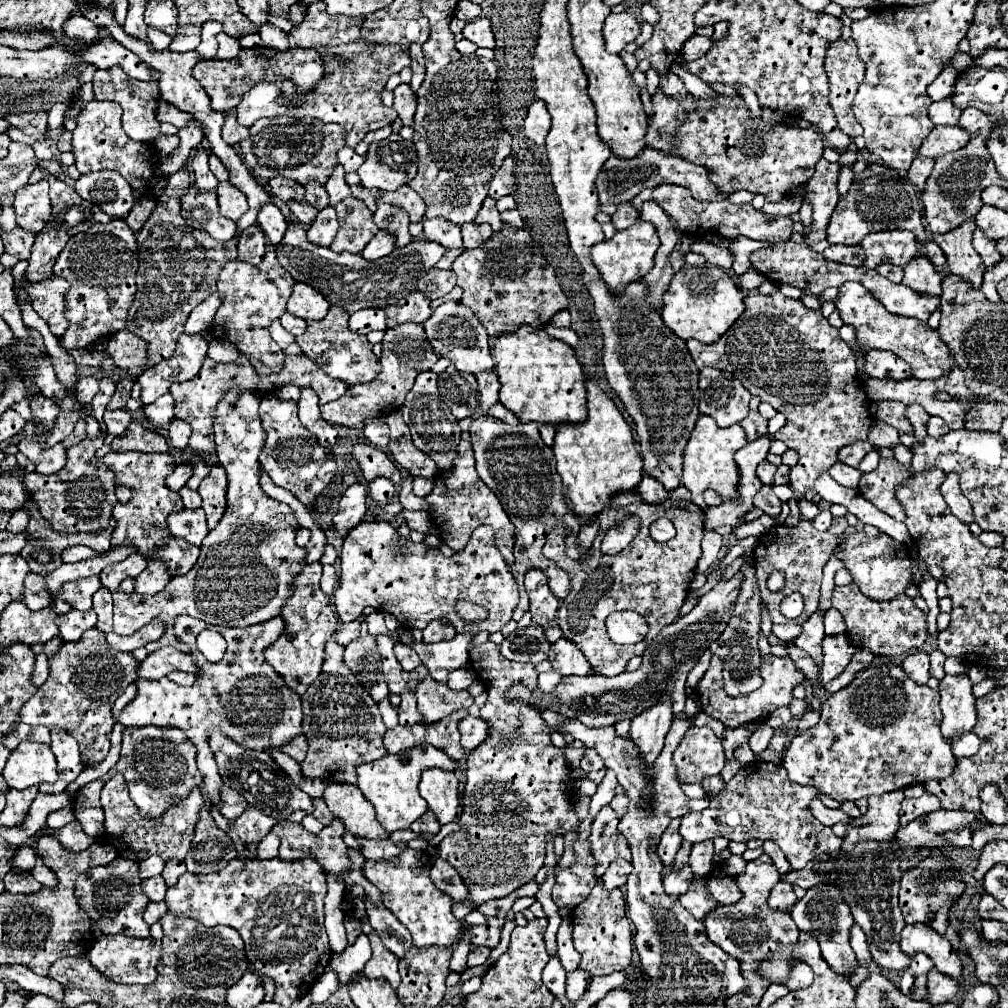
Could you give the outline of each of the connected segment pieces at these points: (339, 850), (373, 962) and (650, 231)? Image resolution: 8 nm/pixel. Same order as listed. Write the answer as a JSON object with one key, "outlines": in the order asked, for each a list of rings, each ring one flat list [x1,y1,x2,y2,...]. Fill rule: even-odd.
{"outlines":[[[337,818,333,820,331,826,323,828,319,836,305,832,301,824,293,822,279,822,271,832,281,838,281,848,279,848,281,860,293,862,305,856,315,856,327,874,343,876,349,870,347,846,341,838,343,824]],[[375,932,369,934,369,940,371,940,373,956,365,964,363,974,367,978,385,978,387,982,391,982,393,988,397,988,399,986,399,972,397,972,399,958,395,954,389,954,389,950,385,950,385,946,381,946,381,938,377,938]],[[637,220,631,228,615,232,615,236,611,240,595,244,591,248,591,256,593,256,597,270,601,272,603,282,613,292,613,296,621,296,631,282,641,280,653,268,653,256,655,256,657,248,659,248,659,236,657,236,655,226,649,222]]]}

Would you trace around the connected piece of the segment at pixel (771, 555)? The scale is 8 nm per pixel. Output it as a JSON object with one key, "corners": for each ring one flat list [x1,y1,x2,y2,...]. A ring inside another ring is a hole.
{"corners":[[833,518,833,524,829,526,829,530,819,532,813,528,813,524,809,520,801,520,795,528,789,528,785,524,777,524,773,526,767,534,763,534,759,538,759,546,753,552,753,560,755,560,755,570,757,570,757,580,759,580,759,590,761,590,761,598,763,602,769,606,769,614,773,618,773,624,783,624,787,618,781,614,779,604,783,598,787,598,793,592,799,592,805,600,805,610,799,618,795,618,795,624,803,624,819,606,819,588,821,588,821,572,827,564,827,560,831,558,833,548,841,542,841,538,845,538,845,528,847,528,847,520,845,518],[781,570,787,576,787,586,781,592,771,592,767,588,767,578,771,572]]}

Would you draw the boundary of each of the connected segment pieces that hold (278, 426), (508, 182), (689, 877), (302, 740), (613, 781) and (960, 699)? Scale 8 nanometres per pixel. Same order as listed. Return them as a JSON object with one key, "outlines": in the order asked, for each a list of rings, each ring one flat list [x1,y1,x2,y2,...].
{"outlines":[[[265,396,259,406,259,418,263,430,267,432,267,440,259,458,261,468,271,476,277,486,283,486,285,490,293,492,295,498,309,508,317,494,323,490,323,476,335,476,337,472,333,450,327,452,317,446,317,438,313,438,313,434,309,434,309,430,301,426,297,418,297,404,291,400]],[[509,156,503,166,497,170,497,174,491,180,489,196,493,200,499,200,507,194,515,194,515,158]],[[687,866,677,870,677,868,669,868,663,876,663,884,665,884,665,892,667,894,675,894,681,896,689,890,689,882,693,882,693,870,689,870]],[[301,734,301,736,293,738,293,742,289,742,289,746,283,746,281,750,285,754,289,754,293,760,301,762,305,758,305,754,307,754,307,738]],[[607,772,605,778,603,778,603,782,601,782,601,786,597,788,595,796,591,798,591,810,589,810,591,816,595,816,605,804,609,804,613,800,615,786,617,786,617,776,613,772]],[[967,674,945,676,939,684,941,710,943,710,941,734,947,742,951,742,955,736,971,732,971,728,975,726,977,712,971,686,973,684]]]}

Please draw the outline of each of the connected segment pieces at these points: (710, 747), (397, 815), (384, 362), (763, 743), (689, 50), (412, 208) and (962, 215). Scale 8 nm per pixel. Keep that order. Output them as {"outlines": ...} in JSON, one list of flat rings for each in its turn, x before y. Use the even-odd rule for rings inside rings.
{"outlines":[[[693,726,675,750,673,760,679,772,679,782,701,782,705,776,721,772,725,752,711,728]],[[425,744,399,754,385,754,383,758,371,764,357,766,357,788,375,806,377,820,387,832,407,830,427,810,427,802,421,798,417,784,419,784,421,772,431,766,441,766,443,770,455,770,457,762,453,762,445,752]],[[401,324,397,328,385,330,383,338,383,356,381,356,381,374,367,384,355,384,347,388,347,394,339,400,327,402,321,406,321,416,333,426,349,426,349,428,363,428,363,422,369,416,385,416,393,410,397,410,403,402,407,392,413,388,413,382,419,372,431,370,439,356,429,346,429,340,425,338,425,330,421,324]],[[763,722,763,724,753,732,753,736,751,736,751,740,749,740,751,750,753,750,755,754,761,754,761,752,769,746,771,736,773,736,773,728,771,728,767,722]],[[691,36,687,42,685,42,685,46,683,46,683,50,681,50,681,56,687,60,687,62,691,62,691,60,695,60,695,58,701,58,701,56,705,56,705,52,709,52,709,48,713,46,713,40,711,38,705,38,705,36]],[[401,186,395,192,385,192,383,200,387,204,403,208,411,216,411,222,421,222,423,216,425,216,425,202,423,202,423,198,415,190,411,190,409,186]],[[965,108,959,118,959,124,963,126,963,130,969,132,969,142,953,154,945,154,941,158,935,158,933,172,931,172,929,182,921,194,927,226,935,234,945,234,945,232,957,228,959,224,963,224,965,220,975,218,977,210,981,210,981,206,983,206,981,192,987,186,997,184,997,186,1005,188,1005,184,1007,184,1005,180,999,178,995,164,991,160,991,154,985,148,985,140,989,136,989,132,993,130,993,122,989,120,989,116,977,108]]]}

